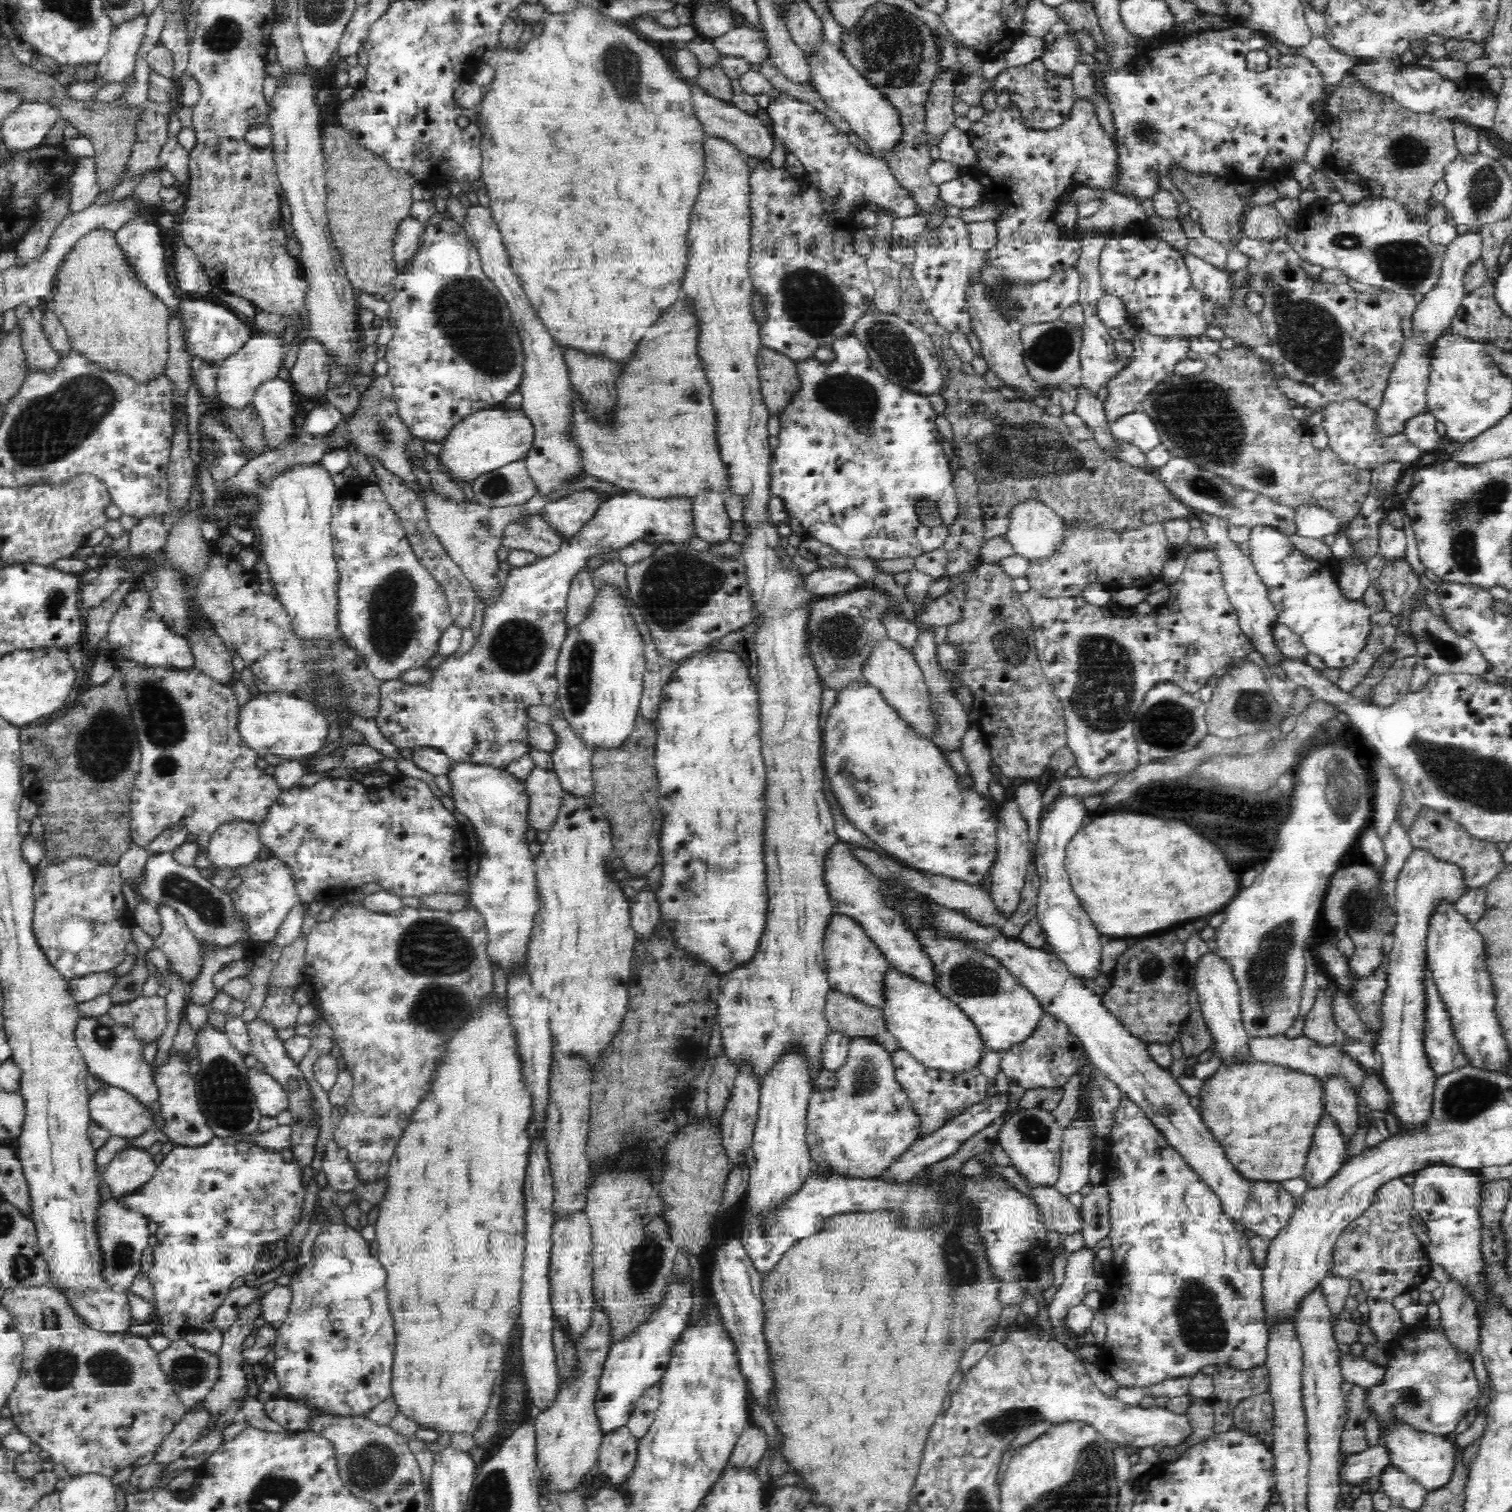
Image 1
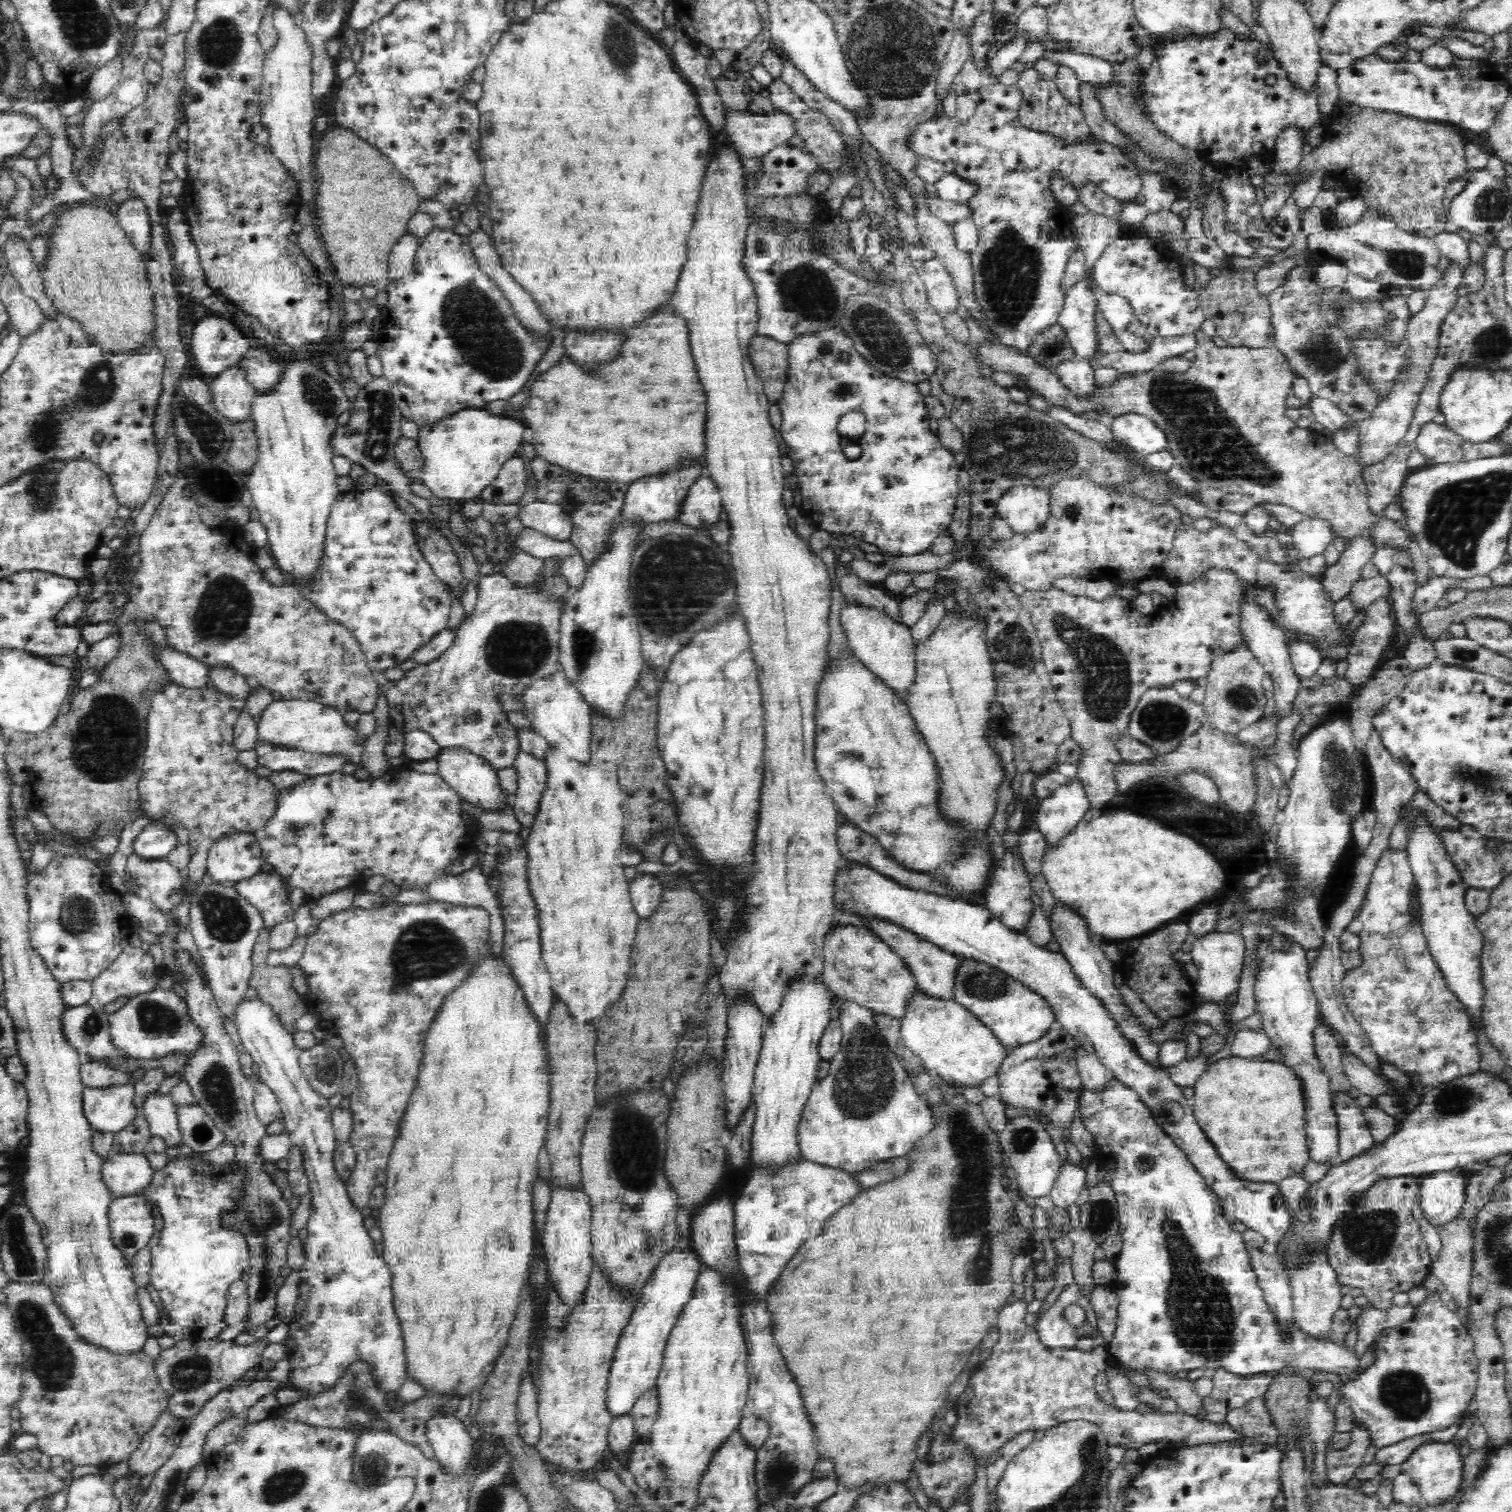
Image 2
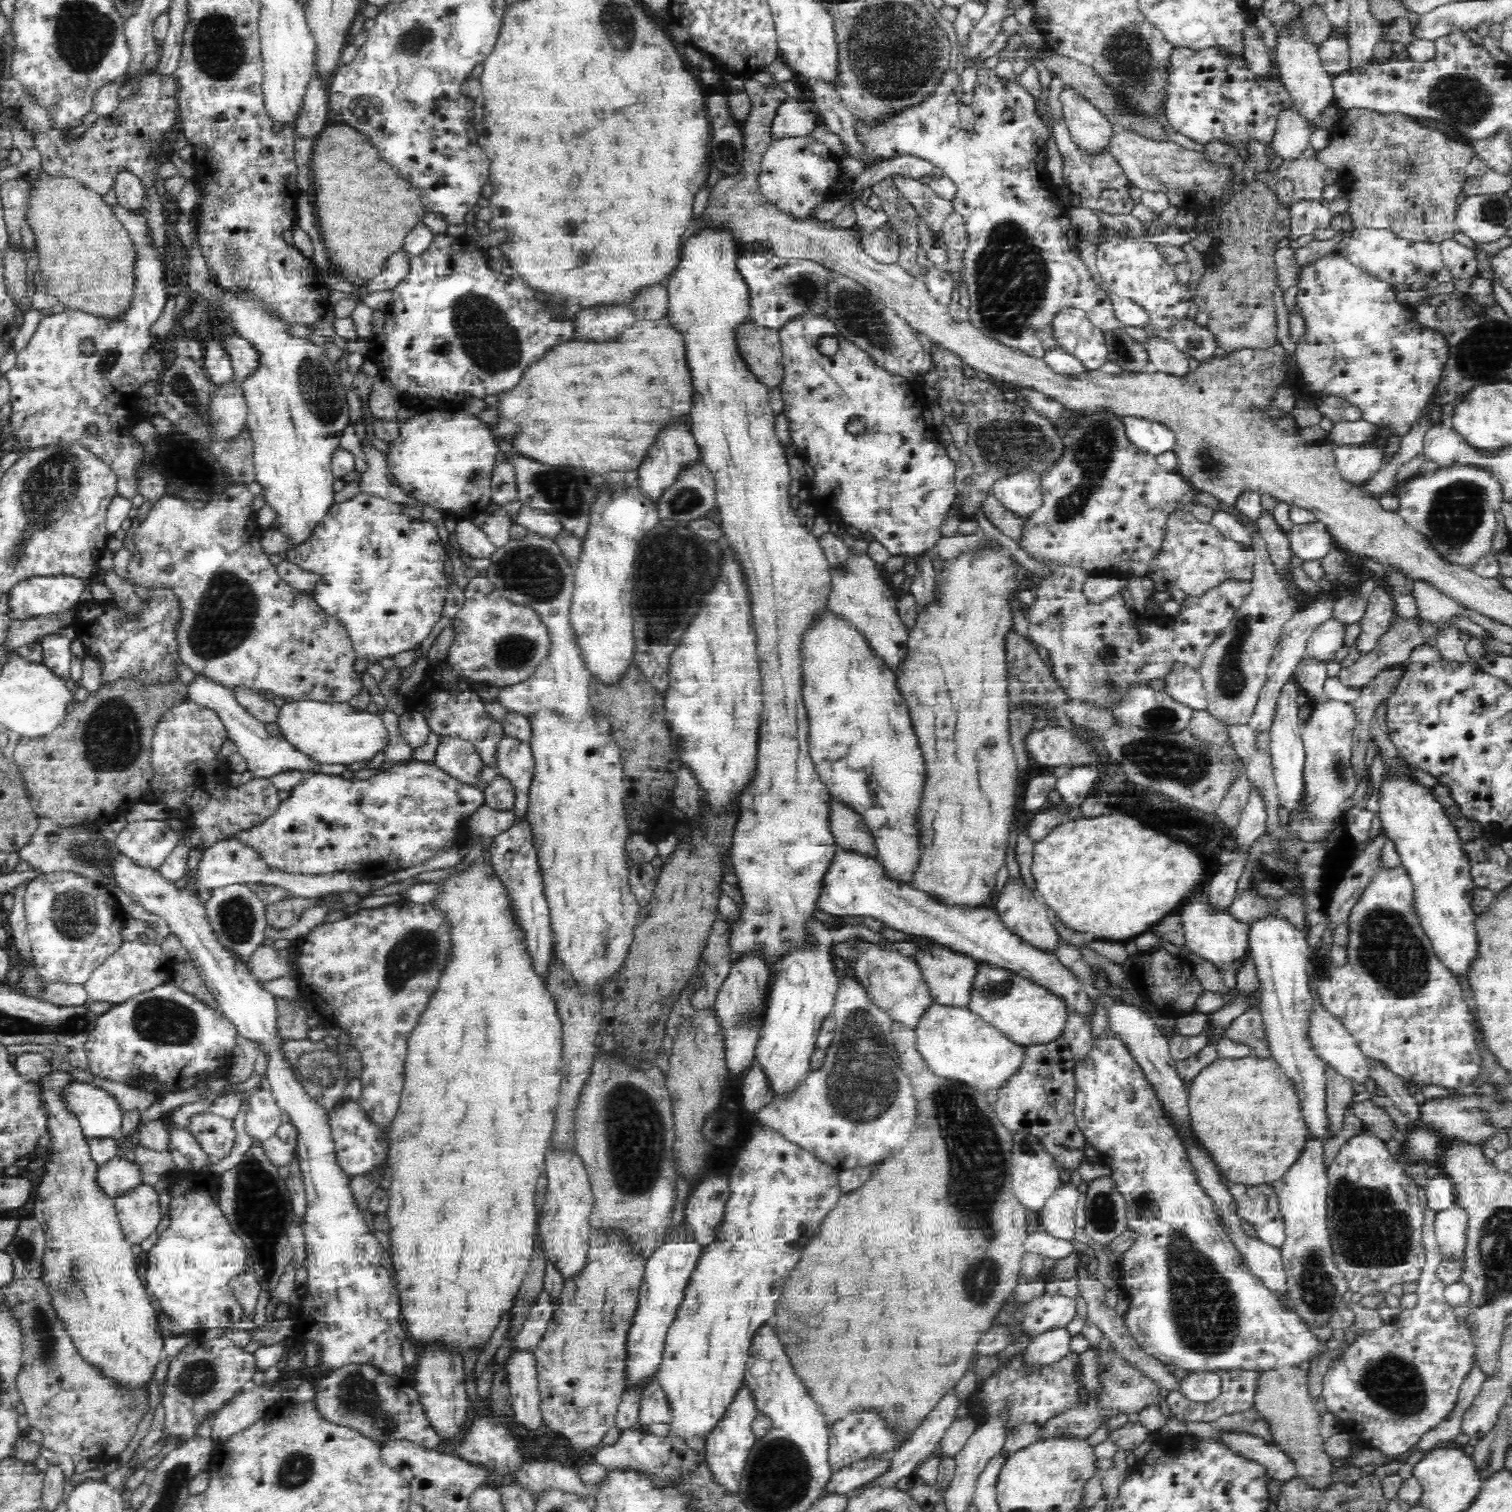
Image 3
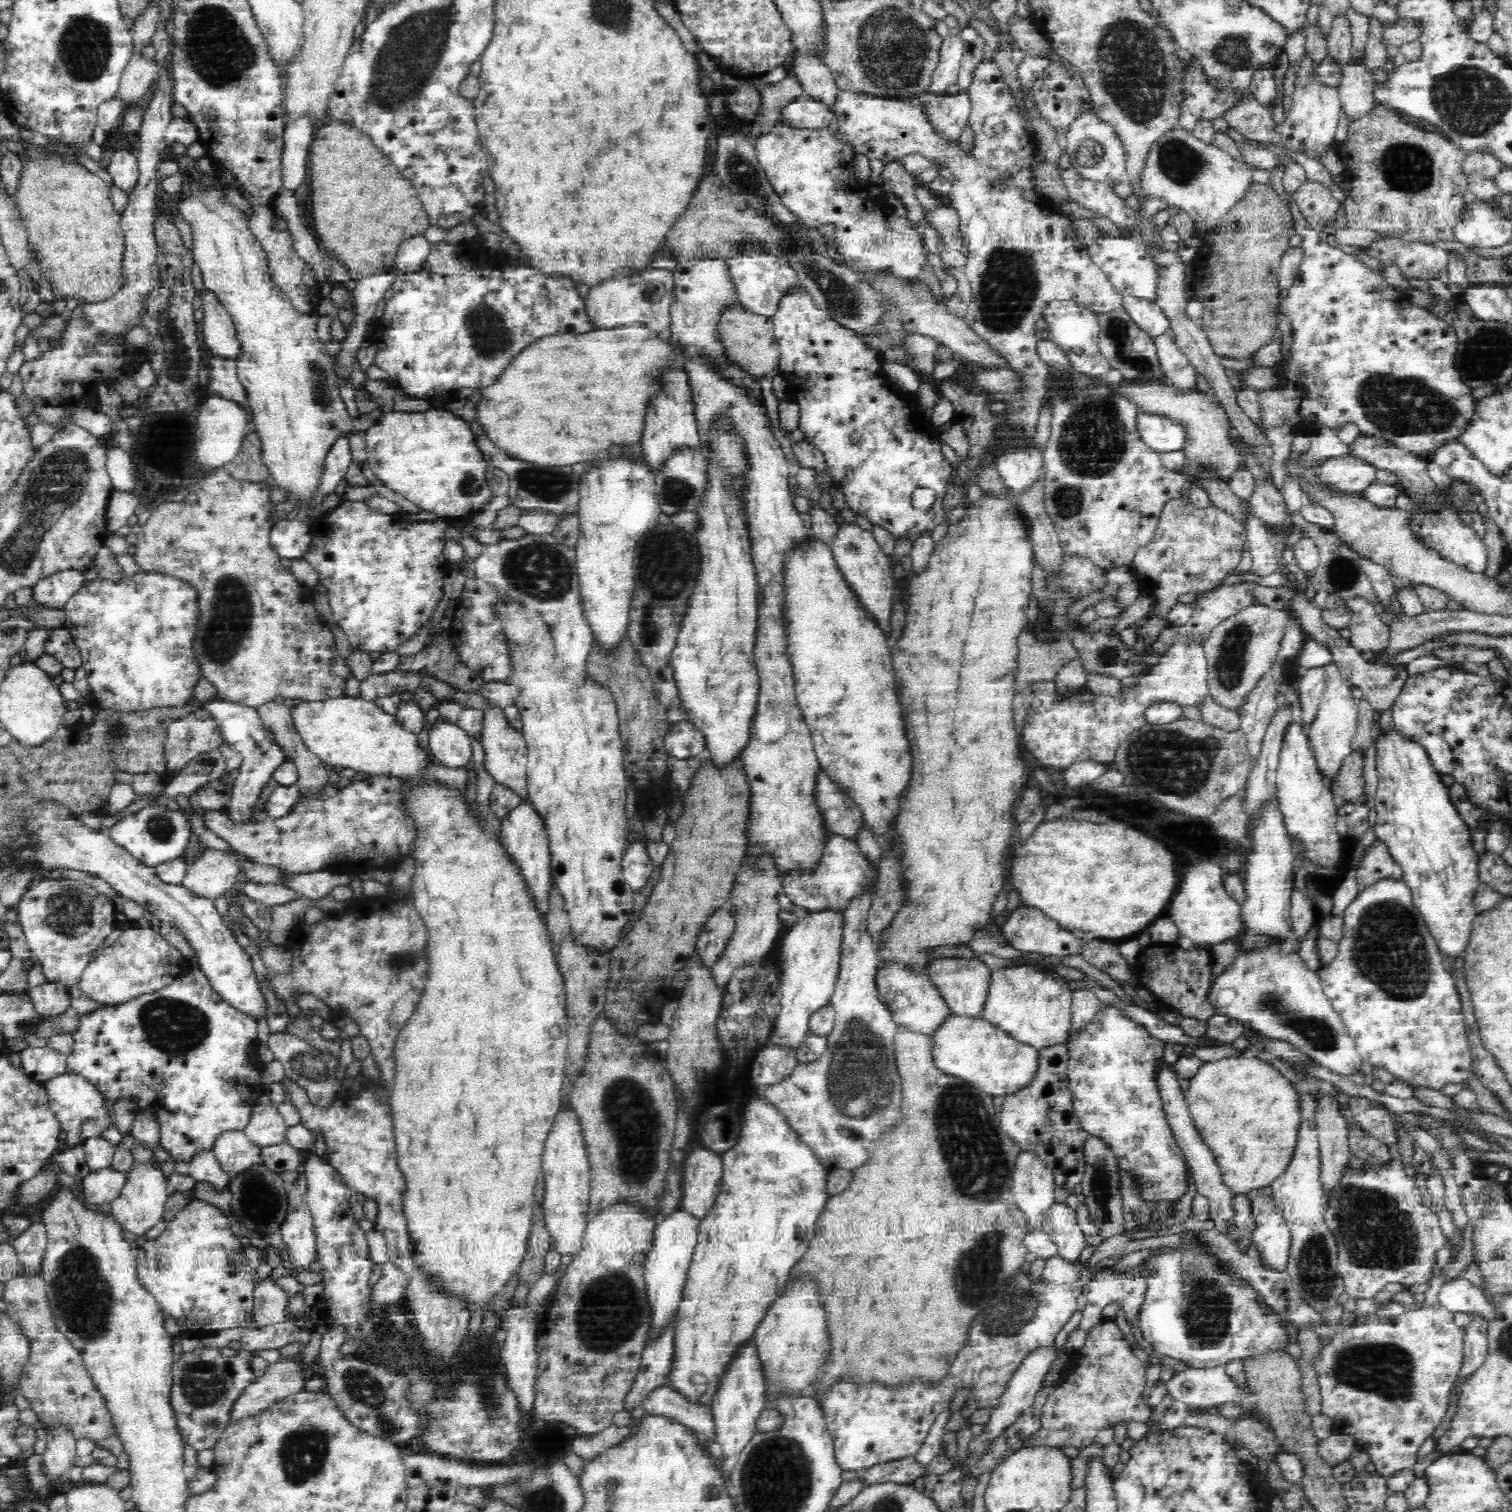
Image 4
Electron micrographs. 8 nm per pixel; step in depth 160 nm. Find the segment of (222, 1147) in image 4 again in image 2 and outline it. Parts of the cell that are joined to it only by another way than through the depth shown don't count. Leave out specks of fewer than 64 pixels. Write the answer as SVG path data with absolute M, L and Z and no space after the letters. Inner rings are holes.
M200 1105L177 1108L178 1128L188 1151L208 1152L223 1144L225 1134Z

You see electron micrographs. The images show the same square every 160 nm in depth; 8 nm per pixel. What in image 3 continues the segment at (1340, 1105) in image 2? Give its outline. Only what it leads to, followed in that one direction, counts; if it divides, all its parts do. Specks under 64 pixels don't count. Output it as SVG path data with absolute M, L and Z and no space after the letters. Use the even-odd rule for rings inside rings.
M1363 1128L1341 1146L1338 1155L1327 1168L1328 1230L1333 1259L1346 1277L1349 1292L1362 1294L1386 1294L1394 1284L1416 1282L1425 1265L1422 1213L1423 1191L1408 1176L1402 1163L1387 1149L1383 1140Z

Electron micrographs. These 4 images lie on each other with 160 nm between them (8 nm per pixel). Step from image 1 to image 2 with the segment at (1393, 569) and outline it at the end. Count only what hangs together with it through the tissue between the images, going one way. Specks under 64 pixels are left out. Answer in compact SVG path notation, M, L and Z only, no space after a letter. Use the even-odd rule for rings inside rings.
M1379 574L1369 579L1358 579L1352 583L1349 599L1354 607L1355 613L1360 614L1366 610L1377 598L1389 598L1389 584L1386 578Z

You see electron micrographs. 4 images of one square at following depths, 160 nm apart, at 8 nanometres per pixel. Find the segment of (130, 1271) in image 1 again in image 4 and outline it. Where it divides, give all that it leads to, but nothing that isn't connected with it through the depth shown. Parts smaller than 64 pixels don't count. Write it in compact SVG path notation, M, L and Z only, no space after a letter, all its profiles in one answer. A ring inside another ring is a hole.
M134 1160L133 1165L125 1173L125 1181L118 1198L111 1202L111 1215L122 1230L144 1236L145 1232L162 1220L164 1204L169 1194L168 1180L159 1162Z

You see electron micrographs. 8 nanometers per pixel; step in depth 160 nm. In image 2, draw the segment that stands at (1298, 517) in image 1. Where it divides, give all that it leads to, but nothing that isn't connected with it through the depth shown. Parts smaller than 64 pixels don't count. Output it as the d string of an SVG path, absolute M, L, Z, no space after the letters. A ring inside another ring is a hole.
M1305 517L1302 522L1289 529L1293 538L1293 548L1298 550L1300 558L1324 554L1324 550L1332 544L1335 537L1330 523L1321 518Z

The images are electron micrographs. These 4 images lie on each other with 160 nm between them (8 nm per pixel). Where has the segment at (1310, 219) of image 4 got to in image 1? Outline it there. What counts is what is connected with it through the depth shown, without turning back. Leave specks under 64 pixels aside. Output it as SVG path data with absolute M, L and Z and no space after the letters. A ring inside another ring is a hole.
M1343 75L1338 92L1328 100L1328 110L1324 115L1332 137L1331 164L1339 173L1356 172L1361 180L1374 180L1382 186L1381 198L1395 200L1405 208L1409 220L1414 224L1428 224L1430 200L1434 184L1446 176L1446 168L1459 158L1452 121L1430 114L1414 114L1393 100L1376 96L1364 90L1350 75Z

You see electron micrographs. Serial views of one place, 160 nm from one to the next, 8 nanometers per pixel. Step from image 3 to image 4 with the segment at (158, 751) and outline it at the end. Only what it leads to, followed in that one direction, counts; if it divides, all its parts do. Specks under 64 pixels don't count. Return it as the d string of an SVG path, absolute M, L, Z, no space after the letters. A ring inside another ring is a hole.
M199 707L175 720L166 732L166 780L170 782L197 754L218 749L224 743L211 714Z

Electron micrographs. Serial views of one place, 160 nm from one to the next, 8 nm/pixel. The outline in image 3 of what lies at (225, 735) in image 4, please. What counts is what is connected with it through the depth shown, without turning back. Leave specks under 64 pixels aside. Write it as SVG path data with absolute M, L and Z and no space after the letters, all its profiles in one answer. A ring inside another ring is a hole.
M194 676L194 680L188 686L188 698L196 704L204 708L209 708L216 713L221 720L227 732L228 741L235 746L235 752L238 752L244 762L246 762L246 770L252 774L252 778L268 778L278 774L279 772L298 769L304 773L319 772L320 764L314 760L310 760L308 756L298 752L288 741L280 736L273 737L266 731L266 726L256 717L252 716L244 706L240 705L240 701L236 699L236 695L232 690L228 690L220 686L216 682L211 682L204 676Z

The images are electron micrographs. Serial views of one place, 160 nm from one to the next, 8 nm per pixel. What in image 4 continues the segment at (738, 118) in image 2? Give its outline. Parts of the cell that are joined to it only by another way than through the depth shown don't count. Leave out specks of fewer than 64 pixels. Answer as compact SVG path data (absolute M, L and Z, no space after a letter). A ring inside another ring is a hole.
M803 92L782 109L781 118L794 127L817 129L830 126L835 114L824 101Z

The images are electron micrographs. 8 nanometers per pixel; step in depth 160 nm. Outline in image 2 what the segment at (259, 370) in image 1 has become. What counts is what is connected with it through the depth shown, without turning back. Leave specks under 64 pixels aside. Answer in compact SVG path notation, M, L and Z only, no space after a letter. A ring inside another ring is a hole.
M236 367L210 379L213 405L218 415L234 425L249 418L252 399L256 390L244 379Z

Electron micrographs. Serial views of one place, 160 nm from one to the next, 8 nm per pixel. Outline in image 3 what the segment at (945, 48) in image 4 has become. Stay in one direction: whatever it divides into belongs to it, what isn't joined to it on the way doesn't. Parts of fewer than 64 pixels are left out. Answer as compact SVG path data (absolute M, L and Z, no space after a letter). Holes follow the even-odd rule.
M984 64L978 67L975 75L974 98L971 102L975 123L972 130L966 131L960 127L955 93L959 86L958 72L948 67L932 94L919 103L876 117L869 123L856 117L855 137L864 155L872 160L914 155L927 160L934 167L942 168L943 174L956 187L951 200L953 210L963 218L967 236L966 250L962 256L970 299L967 320L1000 344L1041 360L1045 349L1036 338L1035 330L1050 325L1052 317L1060 309L1084 309L1102 332L1120 327L1121 324L1114 315L1110 294L1092 278L1092 272L1080 258L1076 227L1068 218L1063 218L1062 208L1052 202L1051 193L1048 192L1046 142L1050 135L1045 121L1037 113L1034 97L1016 81L998 77L994 69L986 68Z

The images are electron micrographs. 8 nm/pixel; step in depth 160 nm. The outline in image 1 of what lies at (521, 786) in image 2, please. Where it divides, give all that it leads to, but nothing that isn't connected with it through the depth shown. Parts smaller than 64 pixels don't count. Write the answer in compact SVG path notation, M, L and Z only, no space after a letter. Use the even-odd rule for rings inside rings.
M534 765L524 781L524 792L528 797L527 826L541 834L550 828L557 806L561 801L561 782L553 769Z

